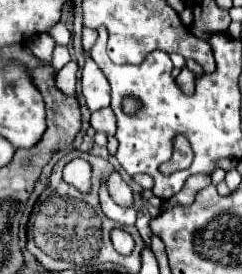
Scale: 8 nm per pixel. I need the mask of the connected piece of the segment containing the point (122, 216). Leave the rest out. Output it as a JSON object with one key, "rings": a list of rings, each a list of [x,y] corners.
{"rings":[[[106,179],[102,180],[101,188],[99,190],[99,198],[101,198],[101,210],[111,218],[119,223],[131,223],[135,221],[137,212],[133,208],[123,208],[119,204],[115,204],[107,191]]]}

